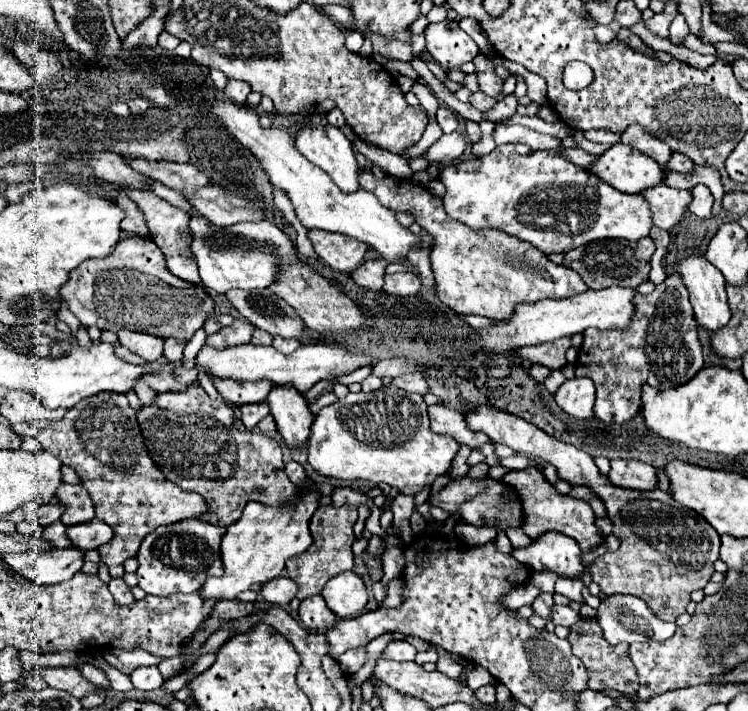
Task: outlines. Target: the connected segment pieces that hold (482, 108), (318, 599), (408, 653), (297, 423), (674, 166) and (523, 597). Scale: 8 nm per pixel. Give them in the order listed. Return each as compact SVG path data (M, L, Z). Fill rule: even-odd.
M473 92L471 98L469 98L469 104L475 106L479 112L487 112L489 108L495 106L495 100L489 98L489 96L485 96L483 92Z
M309 596L301 602L299 606L299 618L301 624L309 630L317 630L323 632L327 628L331 628L337 622L337 616L327 608L323 596Z
M391 640L381 656L389 658L389 660L397 660L397 662L407 662L407 660L415 660L415 654L417 654L417 650L409 642Z
M291 384L275 386L267 396L271 414L277 422L277 430L285 438L289 448L297 448L307 442L311 432L313 414L307 400Z
M671 152L669 170L675 170L675 172L691 172L693 168L695 168L695 164L687 156L683 156L679 152Z
M527 582L527 584L515 588L513 592L509 592L509 594L503 598L503 604L505 604L507 608L521 608L521 606L533 604L539 594L541 594L541 590Z

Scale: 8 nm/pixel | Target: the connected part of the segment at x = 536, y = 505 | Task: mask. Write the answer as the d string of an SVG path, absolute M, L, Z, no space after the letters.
M527 466L523 470L515 470L515 472L507 472L501 478L503 484L509 484L519 496L521 496L521 504L525 508L525 528L523 532L529 538L537 538L549 530L561 532L569 538L573 538L583 552L589 552L593 548L597 548L603 542L603 536L599 534L599 528L595 526L595 514L589 508L587 502L583 500L575 500L571 496L563 496L559 494L543 476L543 472L535 466Z

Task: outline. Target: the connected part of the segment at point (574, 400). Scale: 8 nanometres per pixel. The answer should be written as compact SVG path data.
M571 378L555 394L555 402L573 418L591 420L595 404L595 386L589 378Z

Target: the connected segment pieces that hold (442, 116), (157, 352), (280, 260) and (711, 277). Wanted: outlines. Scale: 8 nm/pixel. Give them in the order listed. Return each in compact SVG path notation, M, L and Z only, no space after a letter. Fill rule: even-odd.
M443 106L437 110L437 122L439 122L443 134L451 134L451 132L455 132L459 128L457 116L449 108L443 108Z
M121 330L119 332L119 342L125 348L129 348L133 354L139 354L141 358L145 358L149 364L163 356L163 340L159 336Z
M191 216L187 228L191 236L189 250L197 262L203 284L221 294L225 294L231 288L267 288L275 280L275 274L281 264L291 264L299 260L293 252L295 248L291 238L283 230L273 226L273 222L269 220L217 228L201 216Z
M705 256L679 260L675 264L675 272L681 276L689 292L695 318L701 326L711 332L723 328L731 318L723 274Z

